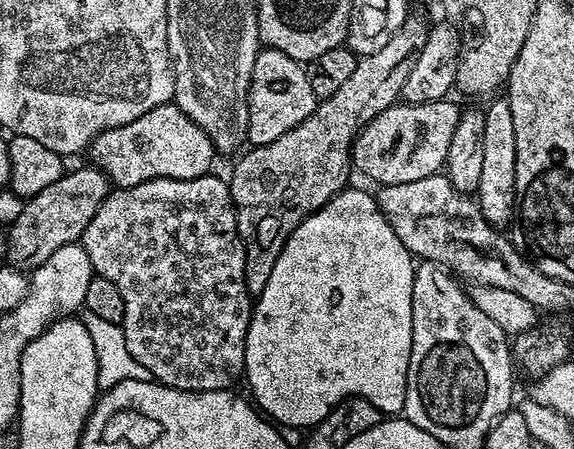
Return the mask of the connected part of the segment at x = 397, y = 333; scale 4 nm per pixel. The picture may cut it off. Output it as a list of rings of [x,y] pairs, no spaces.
[[[346,187],[328,201],[323,208],[315,211],[287,239],[275,267],[271,267],[271,276],[267,278],[267,287],[253,301],[253,311],[249,314],[249,330],[245,344],[245,376],[256,408],[268,420],[278,426],[289,429],[308,431],[318,425],[339,402],[349,397],[367,399],[382,415],[397,415],[405,408],[407,399],[407,367],[411,363],[411,291],[413,290],[413,270],[415,258],[412,253],[399,243],[399,235],[387,223],[377,206],[376,196],[372,192],[364,193],[361,189]]]

